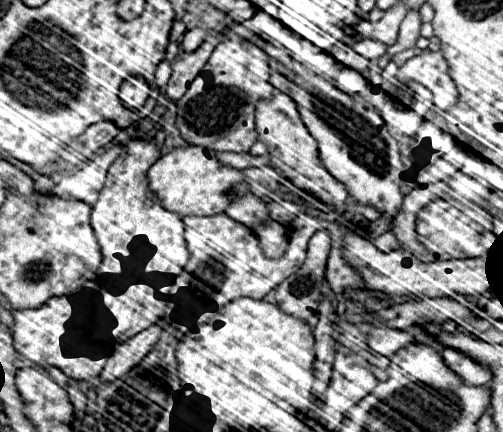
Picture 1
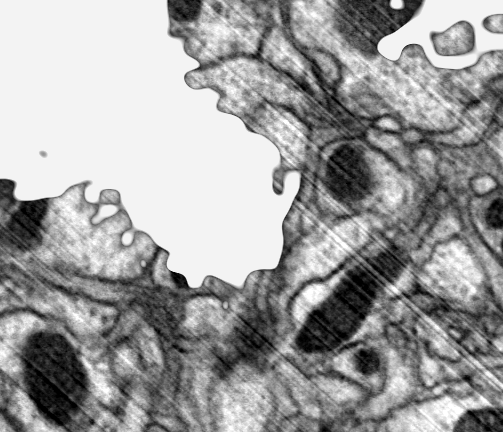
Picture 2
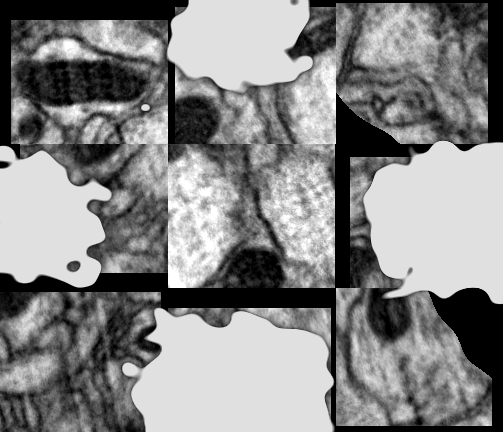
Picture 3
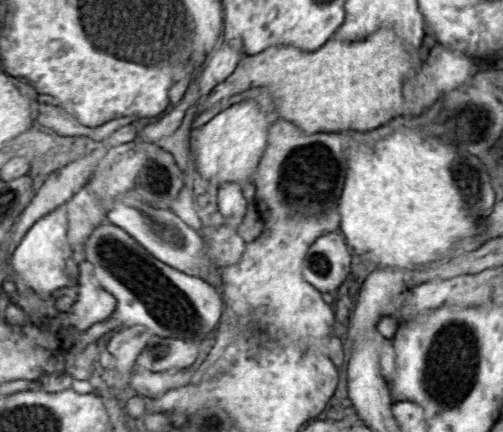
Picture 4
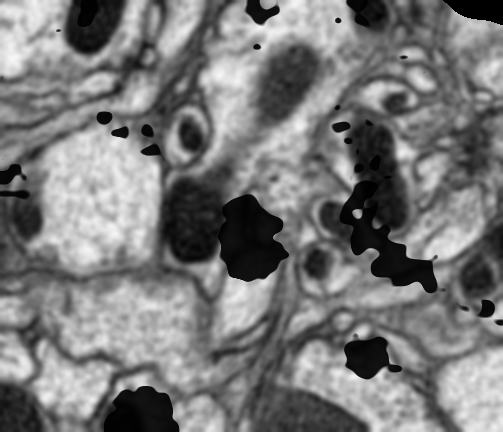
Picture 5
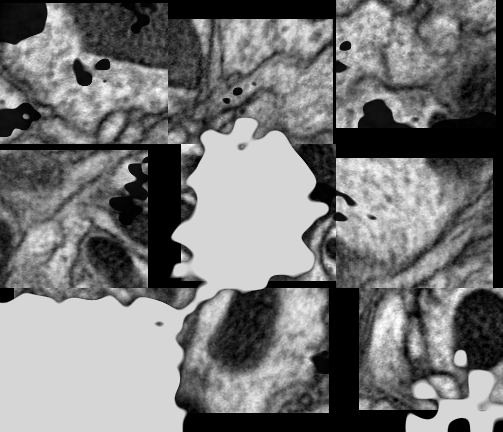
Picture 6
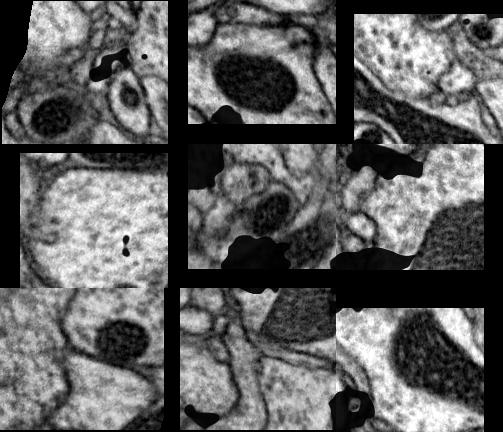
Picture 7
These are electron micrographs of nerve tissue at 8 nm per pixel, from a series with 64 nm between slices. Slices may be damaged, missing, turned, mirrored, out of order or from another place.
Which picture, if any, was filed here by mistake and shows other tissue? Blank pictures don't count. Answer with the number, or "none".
none

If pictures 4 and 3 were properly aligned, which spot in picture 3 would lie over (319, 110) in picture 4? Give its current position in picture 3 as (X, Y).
(298, 238)

